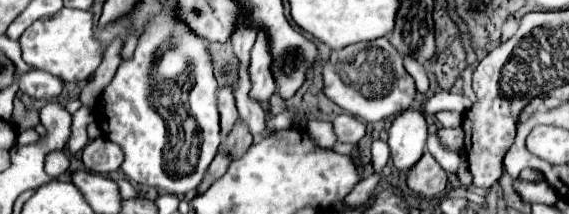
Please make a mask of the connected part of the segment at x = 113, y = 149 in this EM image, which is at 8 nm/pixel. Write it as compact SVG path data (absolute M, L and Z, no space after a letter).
M97 137L95 141L91 141L83 149L81 159L83 159L85 169L89 169L93 173L107 175L107 173L113 173L121 167L121 163L125 159L125 153L117 143L107 141L105 137Z

